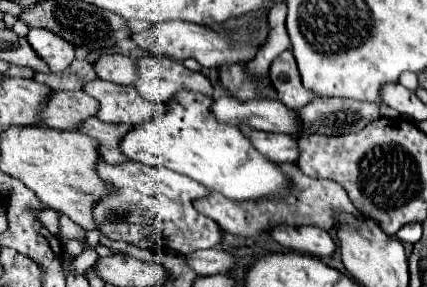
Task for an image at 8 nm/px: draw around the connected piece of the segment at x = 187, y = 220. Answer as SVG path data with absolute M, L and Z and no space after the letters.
M99 160L95 170L99 178L111 186L111 190L93 206L95 224L109 240L123 240L155 252L175 250L179 254L213 248L221 242L219 226L193 208L195 198L209 194L199 182L167 168L153 168L131 160L115 166Z

